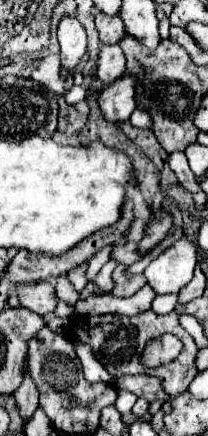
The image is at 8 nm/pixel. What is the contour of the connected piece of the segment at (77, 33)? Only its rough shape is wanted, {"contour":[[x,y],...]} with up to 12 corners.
{"contour":[[72,16],[58,24],[62,66],[74,70],[86,52],[86,32]]}

